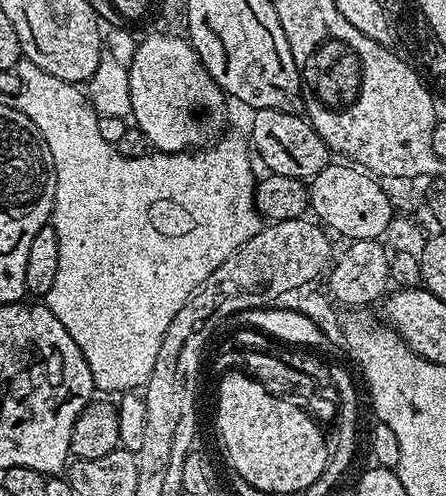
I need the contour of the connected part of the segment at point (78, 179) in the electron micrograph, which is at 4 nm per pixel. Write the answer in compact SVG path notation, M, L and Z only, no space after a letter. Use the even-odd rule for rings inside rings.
M24 58L20 59L17 65L18 72L19 100L17 100L17 107L27 115L29 122L33 122L33 126L37 126L37 130L49 146L49 154L53 158L55 167L53 227L59 239L57 242L57 274L53 277L53 286L47 291L45 303L48 310L57 318L57 322L61 322L61 326L65 326L65 330L69 330L69 338L73 338L73 342L77 342L81 354L85 354L85 362L89 362L93 382L100 393L127 394L132 390L142 389L153 374L153 362L157 362L157 350L161 350L165 330L169 330L169 322L173 322L177 310L181 310L181 306L185 306L185 302L203 285L205 278L209 278L209 274L213 274L213 270L217 270L217 266L221 266L221 262L225 262L225 258L232 256L250 236L256 236L259 233L261 217L259 211L255 209L257 175L255 176L254 170L251 169L252 157L249 155L248 141L244 137L243 141L239 136L223 134L214 142L190 152L152 151L141 158L125 158L116 150L114 144L105 142L105 138L101 138L101 130L97 130L99 116L85 95L84 89L78 83L55 78Z

